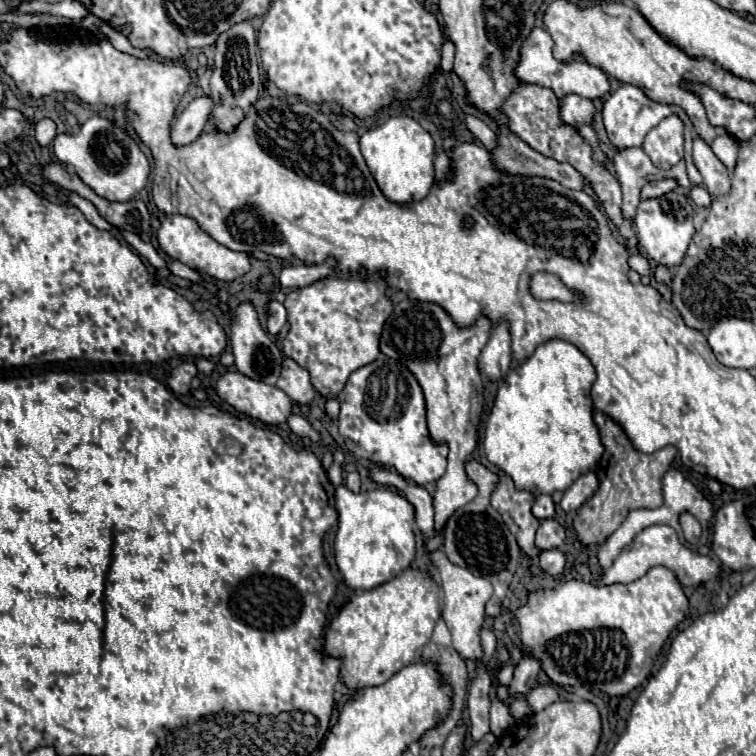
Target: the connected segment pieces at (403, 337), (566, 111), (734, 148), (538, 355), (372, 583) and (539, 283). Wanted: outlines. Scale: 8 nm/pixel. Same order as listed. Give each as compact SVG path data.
M402 300L388 316L382 336L380 352L388 358L404 364L418 380L426 400L428 432L434 444L448 446L448 466L442 478L436 480L434 500L434 536L424 540L424 552L440 550L444 544L444 524L456 512L456 508L468 504L476 496L476 484L466 476L466 458L476 448L476 430L480 424L484 384L478 372L478 356L490 338L492 324L488 318L478 318L472 328L458 328L452 318L436 304Z
M568 94L560 104L560 120L572 128L580 128L582 124L592 124L596 114L596 106L590 98L582 98L578 94Z
M718 136L714 140L714 154L722 160L722 164L728 170L734 170L736 154L738 154L738 142L732 136Z
M548 340L540 344L528 360L514 369L518 372L510 371L500 382L490 418L486 422L486 458L514 480L516 490L528 490L534 496L552 494L556 490L564 492L578 476L592 472L604 452L600 434L592 420L594 406L590 390L596 380L596 370L574 344L564 340Z
M346 486L336 488L338 532L334 538L336 566L352 590L372 590L400 576L416 554L414 508L400 494L387 487L370 492L350 492Z
M534 274L530 282L530 290L540 300L562 300L562 302L574 302L578 296L570 292L556 276L552 274Z

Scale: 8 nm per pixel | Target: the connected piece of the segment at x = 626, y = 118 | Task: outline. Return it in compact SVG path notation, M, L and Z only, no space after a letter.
M622 84L616 92L612 92L608 96L608 100L604 102L602 108L602 116L604 116L604 126L608 132L610 142L616 148L640 148L644 142L644 136L648 134L648 130L656 128L668 114L678 114L684 122L684 162L686 162L686 170L688 170L688 178L692 184L702 184L700 172L694 168L692 162L692 120L684 114L684 110L680 106L672 106L672 104L658 104L654 100L650 100L638 86L630 86L630 84Z

